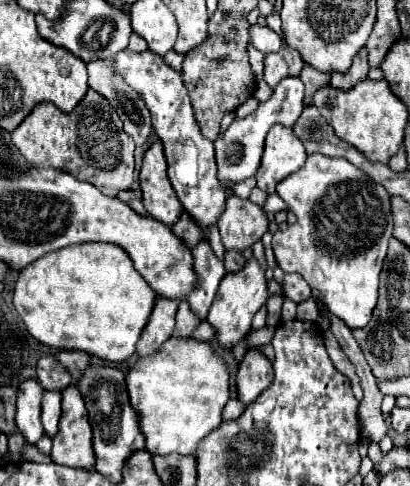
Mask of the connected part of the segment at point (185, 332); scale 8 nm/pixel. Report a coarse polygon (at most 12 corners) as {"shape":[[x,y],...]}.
{"shape":[[179,303],[173,337],[189,337],[201,319]]}

